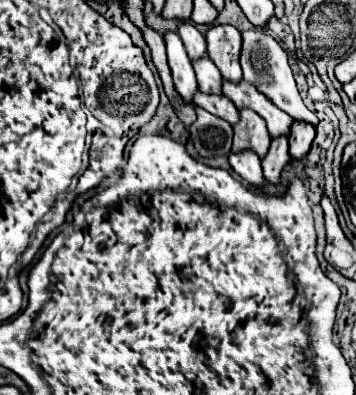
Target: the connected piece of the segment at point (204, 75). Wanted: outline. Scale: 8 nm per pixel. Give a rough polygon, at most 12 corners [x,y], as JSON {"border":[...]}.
{"border":[[204,56],[192,66],[200,90],[220,94],[224,82],[216,64]]}

